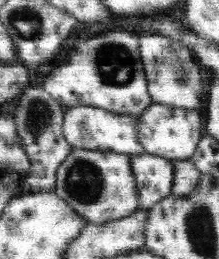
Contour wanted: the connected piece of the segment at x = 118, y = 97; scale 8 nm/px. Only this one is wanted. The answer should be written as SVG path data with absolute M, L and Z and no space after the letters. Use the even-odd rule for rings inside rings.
M113 31L90 39L82 39L68 59L54 69L40 85L66 108L96 106L116 114L138 117L153 104L147 88L146 72L140 59L139 35L129 31Z

